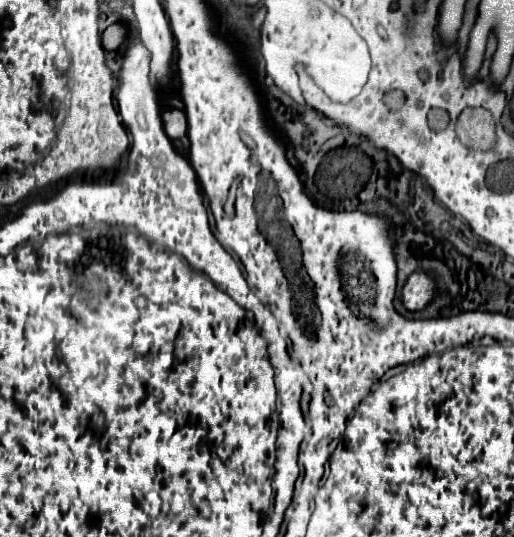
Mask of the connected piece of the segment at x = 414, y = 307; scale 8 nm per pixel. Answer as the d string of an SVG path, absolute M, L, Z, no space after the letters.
M415 272L407 278L407 282L401 290L403 306L411 312L417 312L417 310L425 308L425 304L433 298L433 292L435 292L433 280L425 272Z

